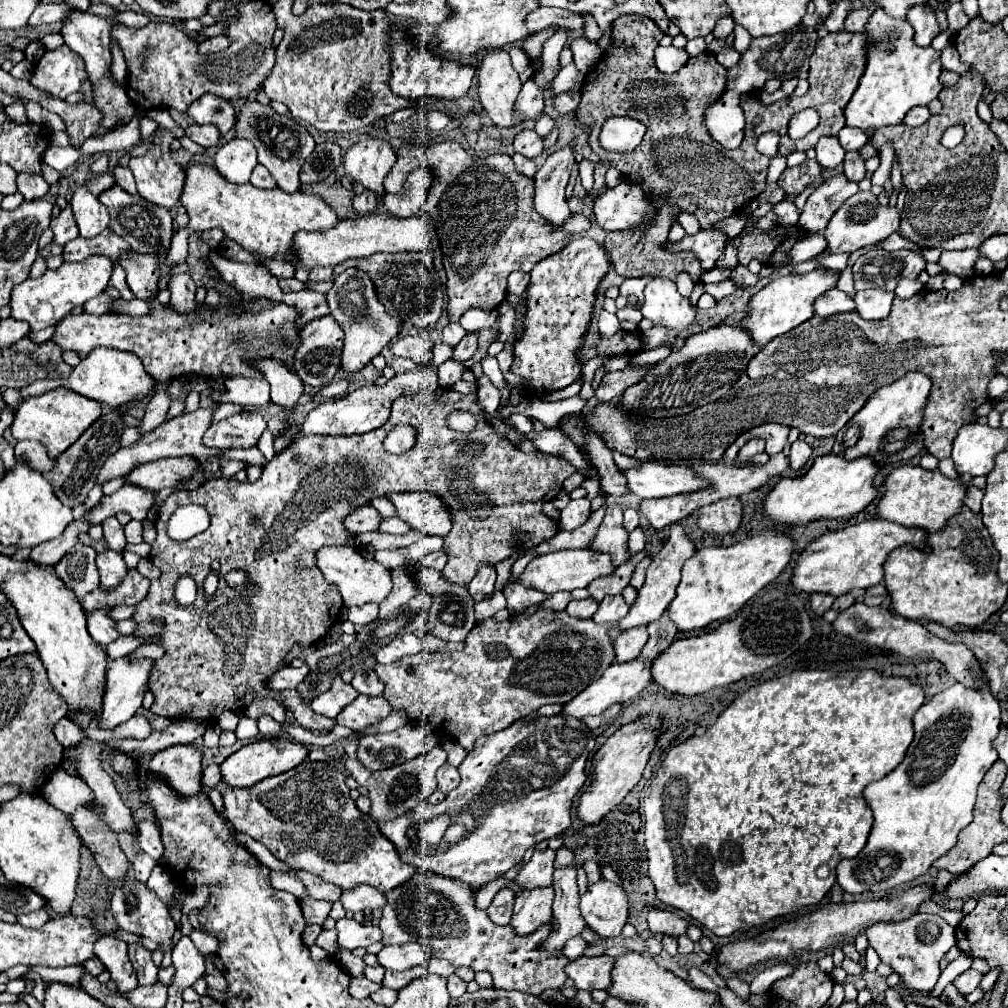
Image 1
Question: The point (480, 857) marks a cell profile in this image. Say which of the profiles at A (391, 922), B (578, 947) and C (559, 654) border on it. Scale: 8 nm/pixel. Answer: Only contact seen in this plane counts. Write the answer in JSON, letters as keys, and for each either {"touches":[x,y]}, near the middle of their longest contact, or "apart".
{"A":{"touches":[449,877]},"B":"apart","C":{"touches":[495,732]}}

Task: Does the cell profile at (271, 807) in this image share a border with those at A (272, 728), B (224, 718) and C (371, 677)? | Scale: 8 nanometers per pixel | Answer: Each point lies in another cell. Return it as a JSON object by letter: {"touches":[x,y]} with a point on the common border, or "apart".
{"A":"apart","B":"apart","C":"apart"}

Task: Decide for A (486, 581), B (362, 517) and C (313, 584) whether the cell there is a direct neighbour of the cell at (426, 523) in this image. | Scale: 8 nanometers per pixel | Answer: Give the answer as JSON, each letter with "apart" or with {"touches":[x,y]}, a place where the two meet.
{"A":"apart","B":"apart","C":{"touches":[437,497]}}

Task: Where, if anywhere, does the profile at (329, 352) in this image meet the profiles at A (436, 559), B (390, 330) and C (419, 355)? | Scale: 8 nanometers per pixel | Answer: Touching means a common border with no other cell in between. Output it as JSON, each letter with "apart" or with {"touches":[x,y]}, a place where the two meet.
{"A":"apart","B":{"touches":[343,338]},"C":"apart"}

